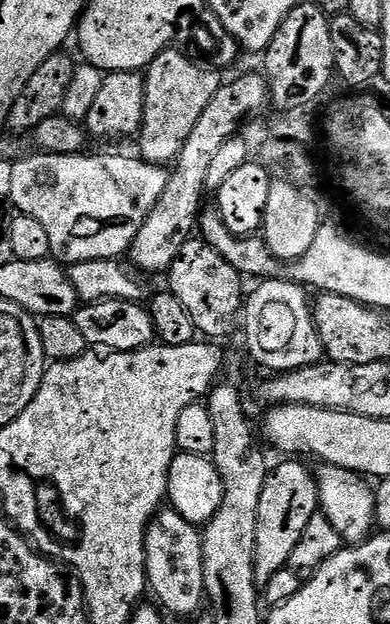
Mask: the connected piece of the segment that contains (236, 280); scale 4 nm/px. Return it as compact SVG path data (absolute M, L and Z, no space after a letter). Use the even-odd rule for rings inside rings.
M191 237L176 253L176 261L172 261L168 272L168 289L188 309L192 321L196 325L199 336L210 341L219 341L225 335L230 335L240 323L240 316L244 311L244 277L212 249L201 237Z

